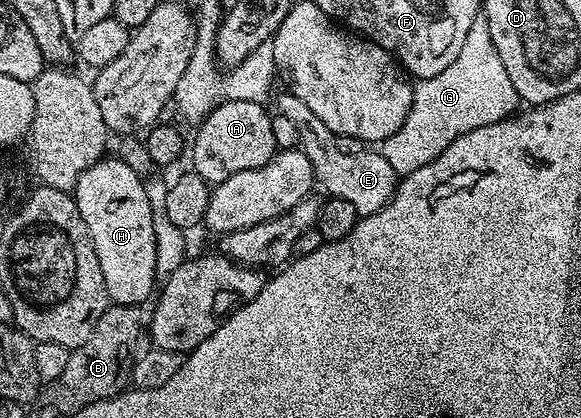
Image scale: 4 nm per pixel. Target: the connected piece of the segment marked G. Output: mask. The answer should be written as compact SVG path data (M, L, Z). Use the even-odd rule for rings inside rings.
M479 18L468 26L464 46L460 46L460 54L452 58L452 63L440 70L440 74L432 74L432 78L424 78L414 84L412 106L408 110L408 118L404 118L404 126L381 141L380 151L399 177L407 176L420 170L420 166L428 166L432 158L440 158L440 154L444 154L460 134L480 130L480 126L492 126L492 122L515 115L519 104L512 78L508 78L504 62L500 62L500 54L496 54L488 22Z

